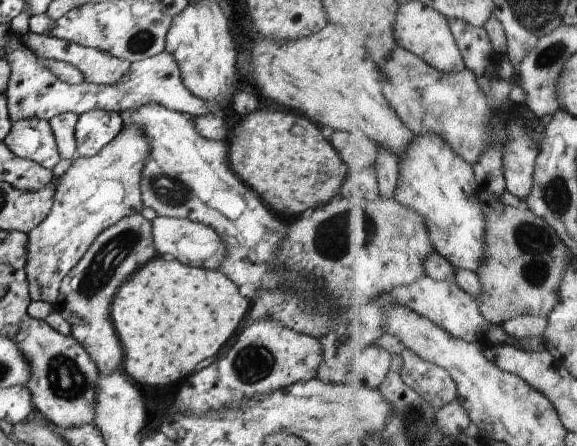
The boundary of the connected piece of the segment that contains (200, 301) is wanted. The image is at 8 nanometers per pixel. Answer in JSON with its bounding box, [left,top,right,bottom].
[110,256,251,384]

